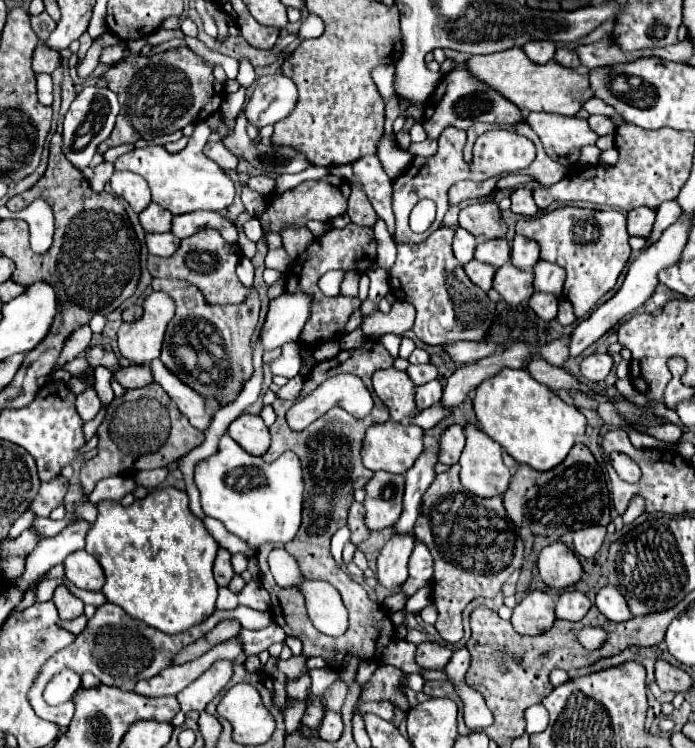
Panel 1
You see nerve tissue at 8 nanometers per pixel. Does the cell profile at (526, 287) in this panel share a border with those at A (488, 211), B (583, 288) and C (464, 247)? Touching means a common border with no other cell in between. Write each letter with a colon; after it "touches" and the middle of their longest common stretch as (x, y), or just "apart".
A: apart
B: apart
C: apart

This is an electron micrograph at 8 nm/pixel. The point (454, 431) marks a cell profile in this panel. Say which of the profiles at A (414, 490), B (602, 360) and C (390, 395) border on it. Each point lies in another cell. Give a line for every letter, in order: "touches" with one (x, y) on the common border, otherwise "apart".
A: touches (436, 453)
B: apart
C: apart

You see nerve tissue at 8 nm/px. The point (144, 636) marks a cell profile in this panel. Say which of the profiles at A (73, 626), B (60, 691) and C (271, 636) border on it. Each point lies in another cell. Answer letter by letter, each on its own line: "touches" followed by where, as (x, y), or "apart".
A: touches (84, 628)
B: touches (64, 670)
C: touches (257, 629)

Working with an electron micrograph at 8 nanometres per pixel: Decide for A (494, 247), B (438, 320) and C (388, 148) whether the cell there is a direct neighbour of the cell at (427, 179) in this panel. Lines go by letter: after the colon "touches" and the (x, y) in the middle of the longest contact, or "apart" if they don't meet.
A: apart
B: touches (421, 241)
C: touches (401, 173)

